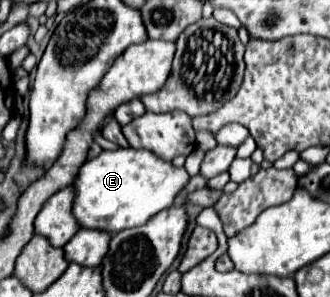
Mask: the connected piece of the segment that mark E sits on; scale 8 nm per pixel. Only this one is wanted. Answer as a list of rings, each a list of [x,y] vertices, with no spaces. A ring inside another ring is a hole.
[[[115,149],[101,151],[97,159],[83,163],[75,179],[75,205],[73,213],[85,229],[123,231],[147,223],[153,215],[173,207],[175,197],[187,185],[189,173],[185,167],[175,167],[171,161],[147,149]]]

